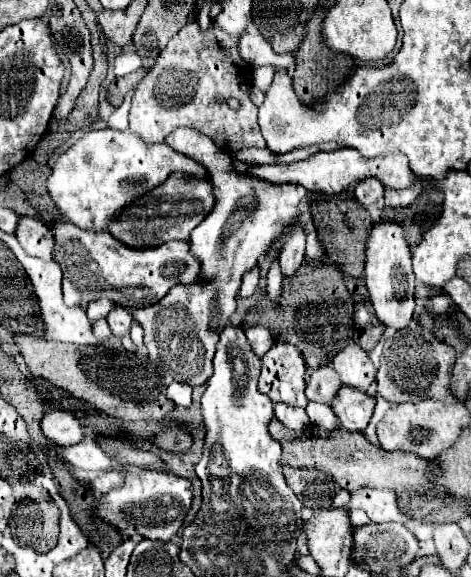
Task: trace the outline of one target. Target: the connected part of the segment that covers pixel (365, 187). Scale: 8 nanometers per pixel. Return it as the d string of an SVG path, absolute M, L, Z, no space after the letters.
M365 180L365 184L357 184L357 188L353 190L353 200L363 208L369 208L381 198L383 198L383 188L379 180Z

